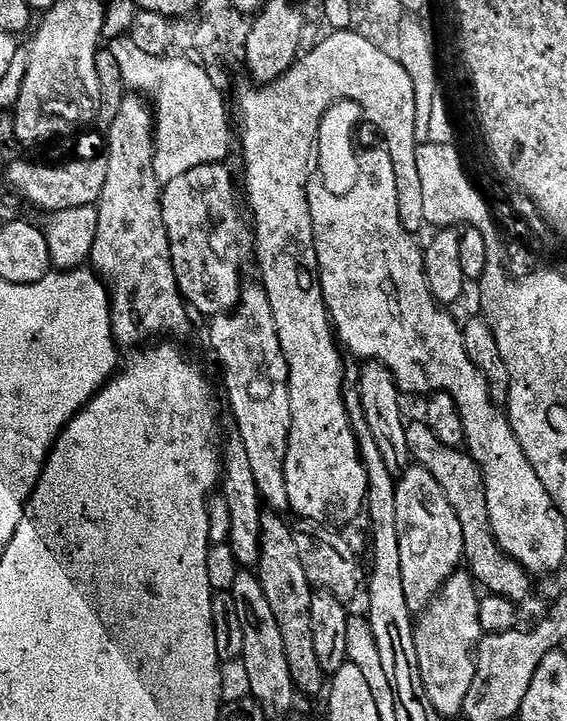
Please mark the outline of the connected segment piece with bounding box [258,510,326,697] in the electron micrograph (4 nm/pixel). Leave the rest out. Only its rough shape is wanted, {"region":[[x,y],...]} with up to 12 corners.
{"region":[[265,511],[258,575],[297,693],[323,697],[292,524]]}

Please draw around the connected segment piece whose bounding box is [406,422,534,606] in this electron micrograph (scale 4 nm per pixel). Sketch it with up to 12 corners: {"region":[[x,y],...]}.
{"region":[[423,422],[408,424],[413,461],[438,478],[485,593],[519,606],[534,577],[498,546],[484,472]]}

